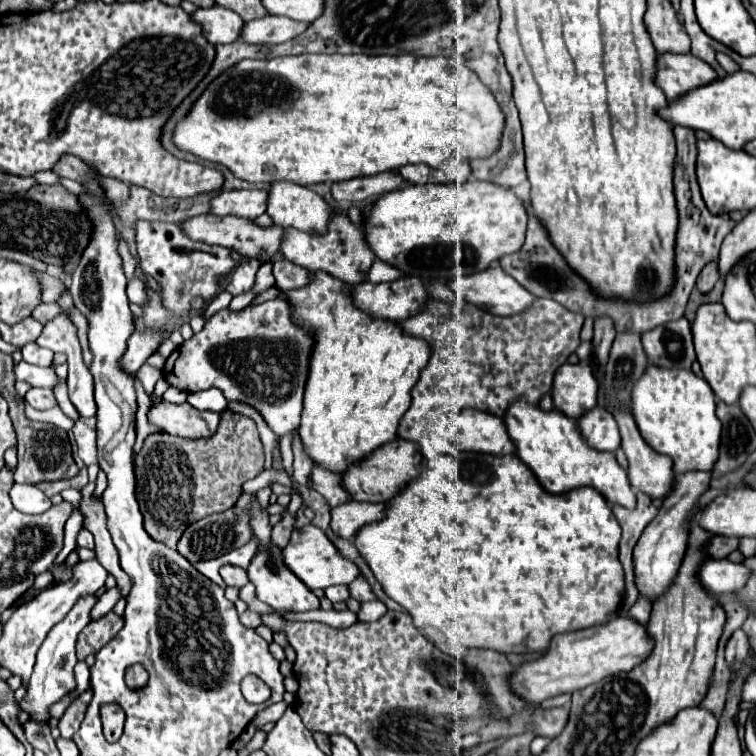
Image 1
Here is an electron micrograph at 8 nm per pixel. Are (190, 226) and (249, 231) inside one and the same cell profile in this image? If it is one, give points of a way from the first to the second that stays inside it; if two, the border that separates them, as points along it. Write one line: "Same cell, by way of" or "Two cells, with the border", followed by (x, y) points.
Same cell, by way of (220, 226)

